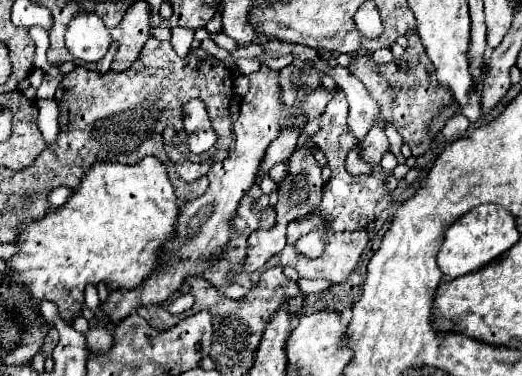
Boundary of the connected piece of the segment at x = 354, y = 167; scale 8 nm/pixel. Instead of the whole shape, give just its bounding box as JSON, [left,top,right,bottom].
[346,148,372,174]

